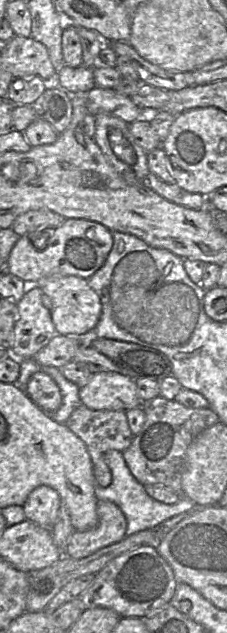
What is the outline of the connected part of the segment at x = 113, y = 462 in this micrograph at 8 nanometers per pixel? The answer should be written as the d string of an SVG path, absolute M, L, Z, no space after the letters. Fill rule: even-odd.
M110 450L104 455L104 461L111 471L112 482L108 487L96 485L95 495L98 500L110 501L120 508L127 521L127 537L143 530L154 529L162 522L188 511L196 505L190 499L180 499L176 504L165 504L150 497L145 486L131 474L124 460L123 452Z

